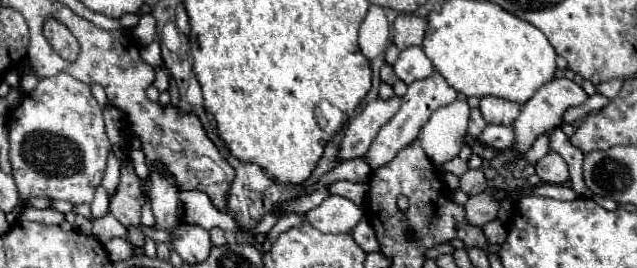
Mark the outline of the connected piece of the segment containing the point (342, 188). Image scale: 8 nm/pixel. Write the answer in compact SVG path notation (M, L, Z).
M336 181L334 185L330 185L330 193L332 195L342 195L342 197L354 201L356 205L364 205L368 201L368 191L370 191L370 185L368 183Z

